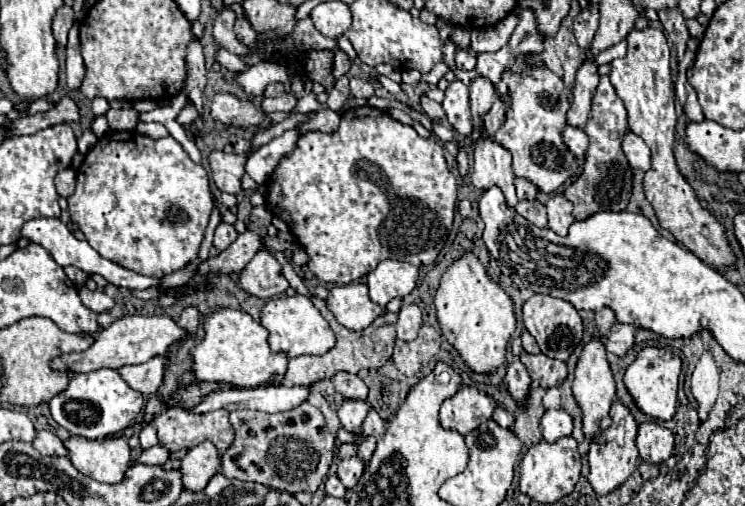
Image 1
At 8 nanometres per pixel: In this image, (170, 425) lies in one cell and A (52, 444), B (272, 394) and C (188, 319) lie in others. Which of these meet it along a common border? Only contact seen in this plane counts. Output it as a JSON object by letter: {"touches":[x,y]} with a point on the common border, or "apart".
{"A":"apart","B":{"touches":[209,410]},"C":"apart"}

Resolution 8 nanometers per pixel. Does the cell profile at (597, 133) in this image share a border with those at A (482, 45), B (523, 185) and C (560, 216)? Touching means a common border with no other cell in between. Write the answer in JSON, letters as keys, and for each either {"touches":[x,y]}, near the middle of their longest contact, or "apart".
{"A":"apart","B":"apart","C":{"touches":[570,202]}}

